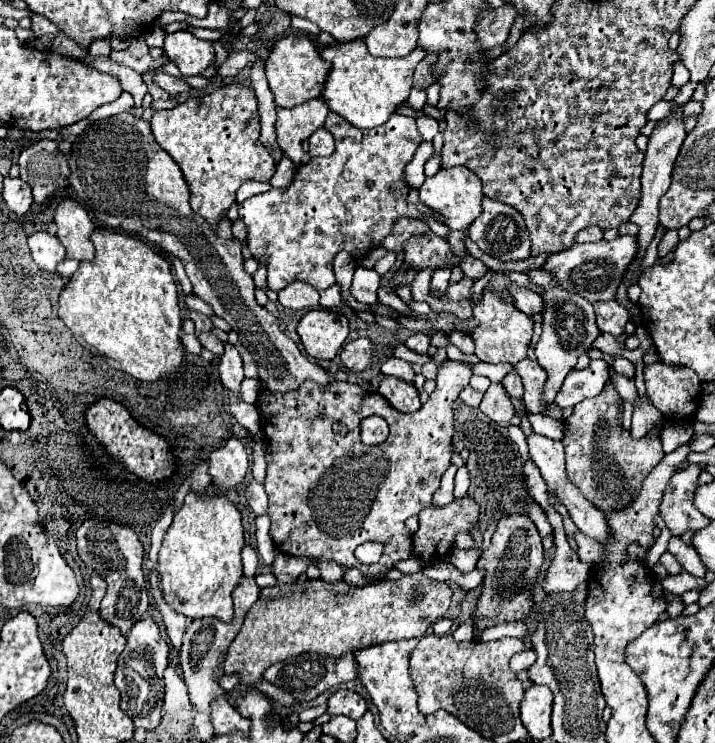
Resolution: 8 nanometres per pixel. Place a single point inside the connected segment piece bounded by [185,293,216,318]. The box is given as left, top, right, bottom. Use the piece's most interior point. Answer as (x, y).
(194, 303)

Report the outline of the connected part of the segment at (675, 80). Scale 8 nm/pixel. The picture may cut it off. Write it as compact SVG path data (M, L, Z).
M676 63L674 65L674 75L671 78L671 85L681 88L683 85L690 81L690 71L682 65L682 63Z

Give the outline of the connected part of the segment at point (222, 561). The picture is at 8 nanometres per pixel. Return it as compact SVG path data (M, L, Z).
M190 491L164 533L158 555L158 577L164 601L188 619L218 617L230 621L234 613L232 591L244 575L240 561L242 547L244 531L236 505L224 495L204 497Z

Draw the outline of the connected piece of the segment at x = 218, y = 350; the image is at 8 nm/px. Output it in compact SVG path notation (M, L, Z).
M200 333L200 335L198 335L198 341L202 343L204 349L212 351L212 353L218 355L218 357L224 353L224 345L222 345L222 341L220 341L214 333Z

